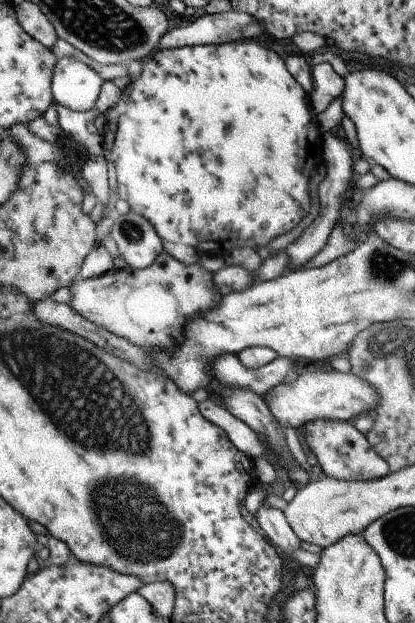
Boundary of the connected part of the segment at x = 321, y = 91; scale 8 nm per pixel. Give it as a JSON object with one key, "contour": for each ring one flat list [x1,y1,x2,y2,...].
{"contour":[[327,63,311,66,310,72,312,90,308,100,309,108,315,115,323,112,334,98,338,98,344,88,344,80,342,73]]}

